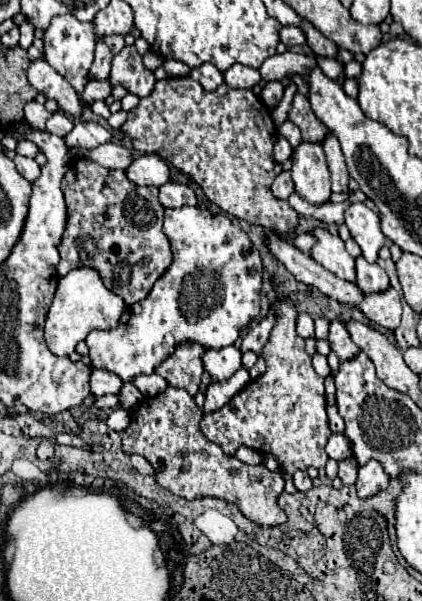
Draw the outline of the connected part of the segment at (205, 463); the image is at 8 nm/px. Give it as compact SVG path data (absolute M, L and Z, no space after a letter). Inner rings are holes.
M166 387L160 395L146 399L132 415L130 425L122 433L122 449L128 455L138 453L146 457L156 471L156 481L184 499L220 497L236 503L250 521L262 527L282 525L286 513L276 501L284 491L284 479L270 473L262 463L246 465L236 457L226 455L220 445L208 441L200 431L202 417L204 411L186 389Z

